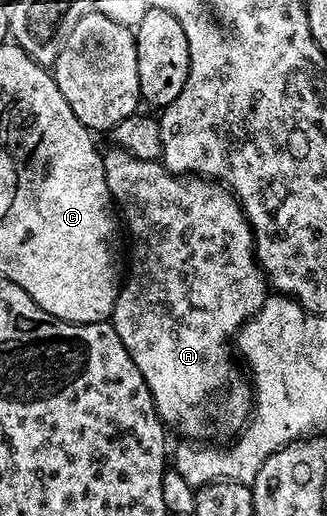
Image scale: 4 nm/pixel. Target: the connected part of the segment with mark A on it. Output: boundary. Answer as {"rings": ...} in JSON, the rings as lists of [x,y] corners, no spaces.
{"rings":[[[111,148],[111,151],[106,151],[103,154],[103,167],[114,205],[125,223],[126,233],[127,230],[131,233],[131,267],[128,270],[126,267],[125,281],[120,285],[115,307],[111,309],[109,319],[111,325],[115,327],[117,336],[121,336],[121,344],[125,344],[125,352],[129,352],[133,364],[137,364],[137,372],[141,372],[141,376],[153,396],[155,411],[172,431],[174,431],[173,429],[180,430],[181,433],[188,434],[191,437],[188,439],[191,440],[211,440],[214,439],[211,438],[214,434],[238,435],[239,431],[246,426],[248,417],[252,413],[253,390],[244,371],[242,369],[239,371],[235,367],[235,362],[231,359],[233,346],[232,343],[230,346],[227,341],[230,338],[232,341],[239,327],[262,308],[263,302],[269,296],[269,283],[263,273],[263,267],[259,265],[255,257],[255,234],[251,231],[251,223],[248,222],[247,215],[239,205],[239,199],[226,186],[214,180],[208,180],[202,176],[173,174],[163,165],[162,161],[141,160],[127,150]]]}

